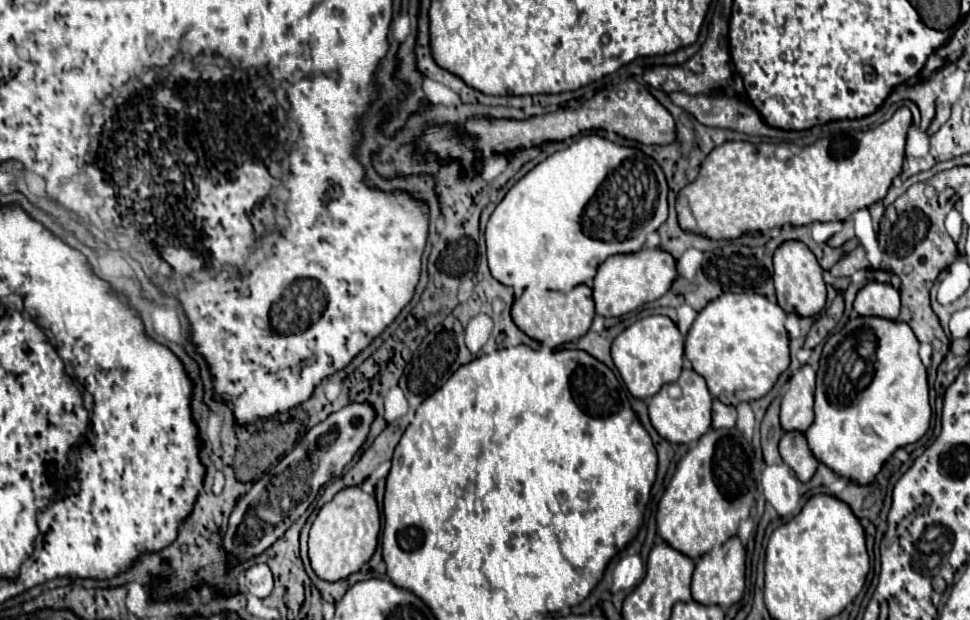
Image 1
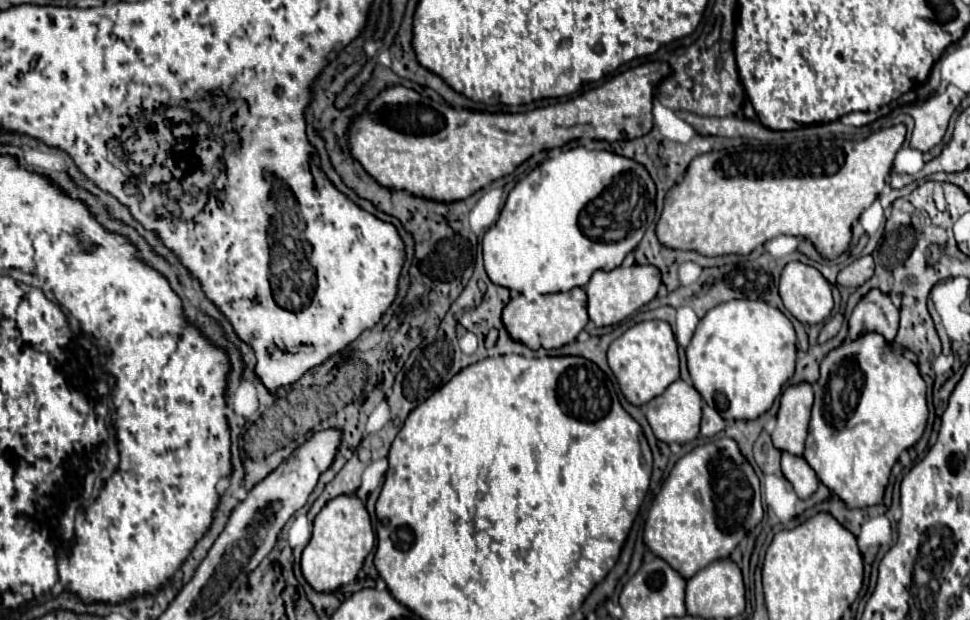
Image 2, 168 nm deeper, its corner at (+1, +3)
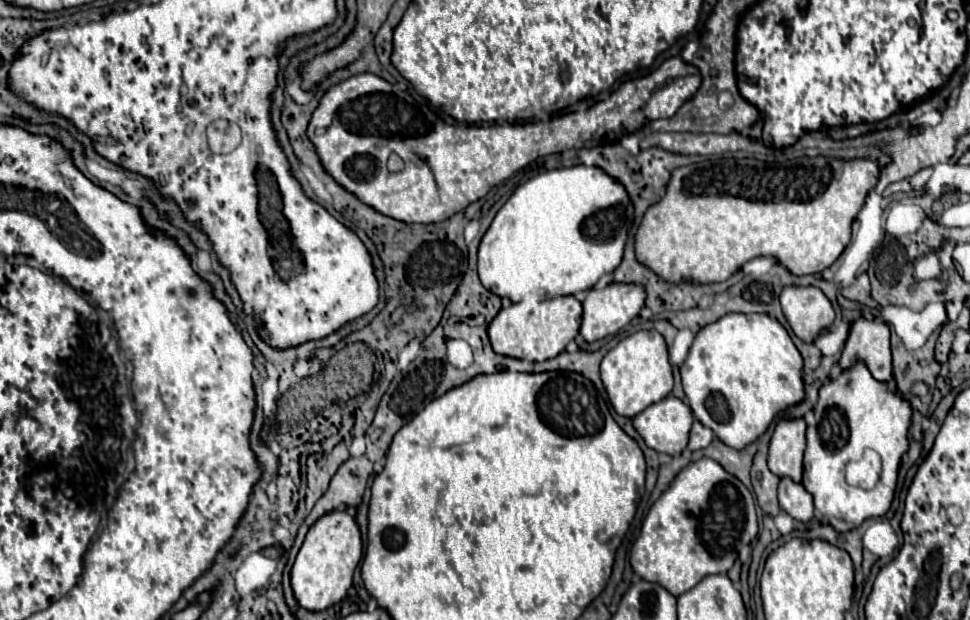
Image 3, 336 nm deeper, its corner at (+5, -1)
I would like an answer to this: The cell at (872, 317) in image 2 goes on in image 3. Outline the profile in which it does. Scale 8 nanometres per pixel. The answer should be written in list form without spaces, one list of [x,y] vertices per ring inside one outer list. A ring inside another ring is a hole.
[[[859,318],[851,326],[839,366],[847,370],[857,362],[865,362],[867,370],[877,382],[889,382],[893,378],[889,336],[891,332],[885,322]]]

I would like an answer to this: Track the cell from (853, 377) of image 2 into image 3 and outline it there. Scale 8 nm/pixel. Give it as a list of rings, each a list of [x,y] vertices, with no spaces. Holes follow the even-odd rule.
[[[863,362],[843,370],[835,380],[825,382],[813,410],[815,424],[807,428],[807,450],[803,460],[803,486],[813,496],[815,508],[825,522],[839,534],[861,526],[867,518],[883,516],[895,494],[901,456],[907,452],[907,430],[911,426],[911,406],[897,392],[889,392],[885,382],[873,380]],[[873,448],[883,460],[883,474],[873,490],[861,490],[845,482],[845,464],[849,456],[861,456],[861,450]]]

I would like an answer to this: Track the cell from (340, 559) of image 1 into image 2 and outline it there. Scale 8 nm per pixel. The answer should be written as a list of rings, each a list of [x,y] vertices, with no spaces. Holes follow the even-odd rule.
[[[343,494],[341,498],[329,500],[317,518],[313,520],[313,538],[303,550],[301,570],[305,580],[319,592],[333,592],[339,586],[355,580],[363,566],[365,556],[375,546],[375,532],[371,526],[371,516],[363,502],[355,494]]]

